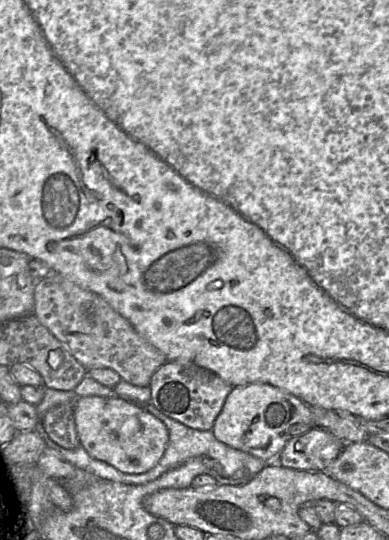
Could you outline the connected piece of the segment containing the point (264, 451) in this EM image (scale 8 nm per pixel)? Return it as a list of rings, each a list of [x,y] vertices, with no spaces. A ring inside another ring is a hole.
[[[265,383],[233,387],[211,429],[220,442],[264,461],[275,461],[295,424],[314,425],[310,408],[293,394]]]

